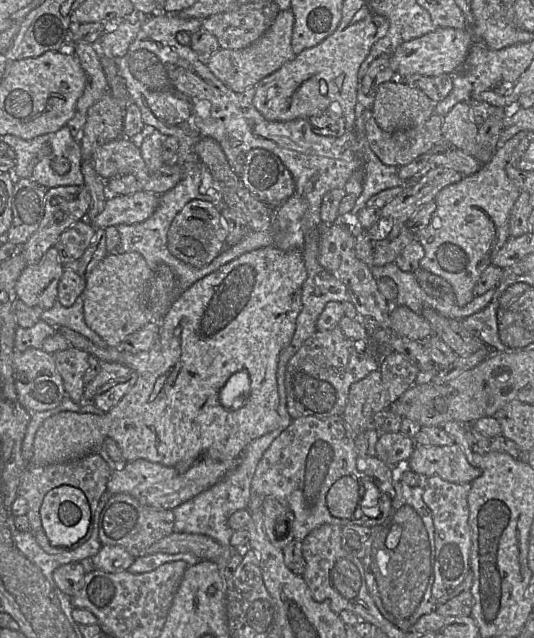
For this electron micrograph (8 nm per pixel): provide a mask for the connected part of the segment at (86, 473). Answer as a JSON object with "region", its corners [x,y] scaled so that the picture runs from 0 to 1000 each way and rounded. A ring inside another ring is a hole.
{"region":[[[182,710],[165,712],[154,718],[120,724],[92,727],[82,730],[62,730],[54,729],[43,740],[37,757],[34,762],[32,774],[36,779],[45,781],[51,785],[52,801],[49,809],[54,817],[56,829],[54,832],[66,842],[71,854],[90,868],[112,868],[118,865],[133,864],[152,856],[155,851],[167,846],[170,835],[174,832],[174,820],[185,818],[189,801],[182,801],[187,782],[197,770],[200,770],[200,757],[208,746],[210,737],[199,723]],[[114,760],[131,760],[150,766],[161,777],[169,799],[170,799],[170,820],[165,826],[161,839],[150,845],[146,850],[129,857],[101,857],[94,853],[86,835],[81,829],[77,810],[75,810],[75,795],[81,787],[84,776],[99,765],[110,763]]]}

